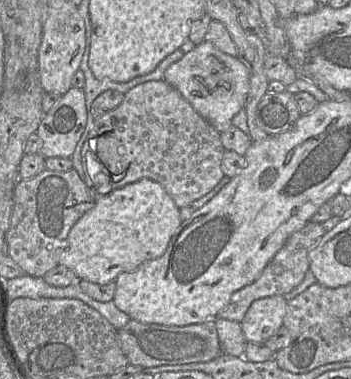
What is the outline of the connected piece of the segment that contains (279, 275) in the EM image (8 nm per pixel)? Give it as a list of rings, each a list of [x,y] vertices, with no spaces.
[[[307,222],[294,232],[263,269],[260,276],[251,284],[234,292],[227,306],[219,312],[218,317],[241,323],[251,303],[257,299],[284,295],[298,286],[309,269],[308,253],[325,234],[321,224]]]

